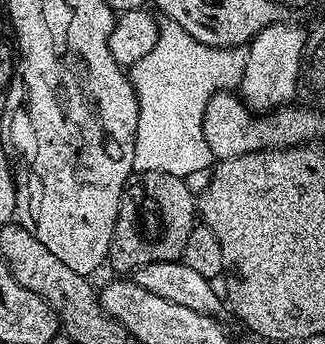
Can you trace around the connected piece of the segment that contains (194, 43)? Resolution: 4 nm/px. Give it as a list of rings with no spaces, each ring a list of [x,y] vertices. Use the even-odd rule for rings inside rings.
[[[165,24],[158,35],[154,51],[142,55],[138,63],[131,66],[130,76],[138,99],[138,131],[134,143],[133,170],[141,173],[169,173],[175,177],[192,179],[195,173],[211,170],[214,158],[210,143],[204,134],[204,112],[213,95],[220,91],[237,88],[246,71],[248,50],[243,45],[233,45],[230,49],[219,49],[214,45],[203,45],[182,27]]]

